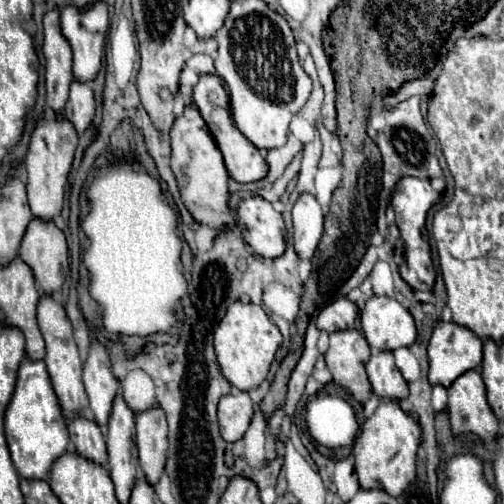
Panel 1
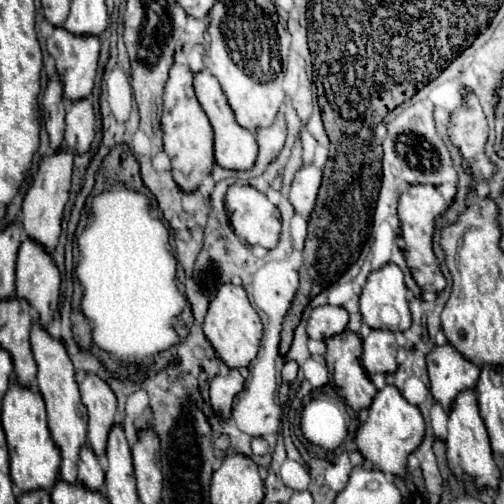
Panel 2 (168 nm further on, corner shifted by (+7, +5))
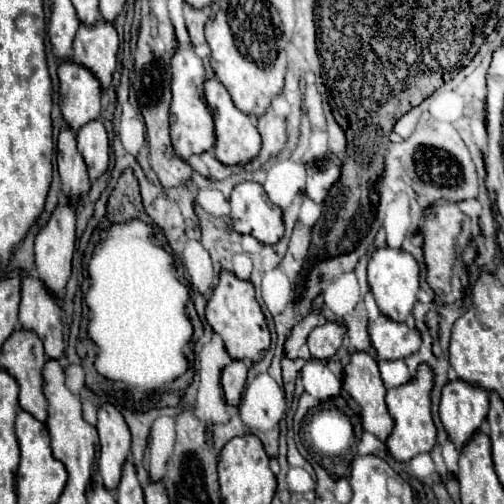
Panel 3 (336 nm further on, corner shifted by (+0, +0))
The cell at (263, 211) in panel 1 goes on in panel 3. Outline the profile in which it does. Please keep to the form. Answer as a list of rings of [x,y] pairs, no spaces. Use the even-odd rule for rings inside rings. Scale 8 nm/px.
[[[243,181],[235,185],[229,197],[231,223],[241,235],[253,235],[261,243],[273,245],[283,235],[283,215],[273,205],[259,183]]]

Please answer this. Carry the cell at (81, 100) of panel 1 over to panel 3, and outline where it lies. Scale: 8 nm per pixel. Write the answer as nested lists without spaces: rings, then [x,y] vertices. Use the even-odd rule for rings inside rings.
[[[91,121],[77,133],[77,149],[83,155],[89,177],[99,179],[109,167],[109,139],[101,121]]]

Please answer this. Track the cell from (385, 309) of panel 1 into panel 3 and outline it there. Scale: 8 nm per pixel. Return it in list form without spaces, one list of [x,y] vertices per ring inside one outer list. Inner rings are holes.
[[[387,245],[379,247],[369,257],[367,279],[381,313],[393,321],[405,321],[405,317],[413,311],[413,305],[417,301],[417,291],[419,291],[419,265],[415,257],[403,249],[395,249]]]

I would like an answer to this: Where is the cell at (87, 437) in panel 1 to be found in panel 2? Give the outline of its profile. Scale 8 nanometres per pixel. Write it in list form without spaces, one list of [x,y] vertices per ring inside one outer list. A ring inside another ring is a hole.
[[[84,444],[84,448],[80,450],[78,482],[90,490],[100,490],[104,484],[104,470],[100,466],[98,456],[94,454],[94,450],[88,444]]]

